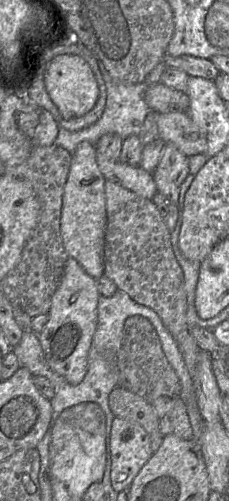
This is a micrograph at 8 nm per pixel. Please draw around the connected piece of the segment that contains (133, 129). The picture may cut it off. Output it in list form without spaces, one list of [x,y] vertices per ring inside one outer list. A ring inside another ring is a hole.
[[[98,61],[103,80],[106,85],[106,105],[100,119],[88,128],[80,131],[71,132],[59,127],[59,132],[55,140],[55,145],[66,149],[71,155],[75,152],[77,146],[81,142],[90,142],[96,144],[97,141],[105,134],[117,134],[121,138],[126,139],[131,135],[138,135],[144,124],[147,115],[151,112],[150,108],[144,100],[144,94],[147,83],[125,85],[115,81],[107,72],[103,64]]]

